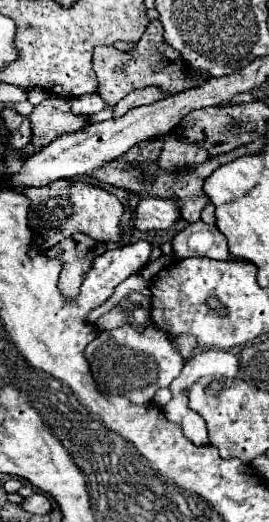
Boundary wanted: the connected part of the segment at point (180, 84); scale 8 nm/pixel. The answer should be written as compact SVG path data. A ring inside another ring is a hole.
M158 19L150 21L148 27L146 27L146 33L142 35L136 51L134 51L134 57L128 61L126 69L124 69L124 75L114 75L114 65L120 65L126 61L126 55L120 53L118 49L114 47L94 47L94 71L98 75L98 95L108 103L108 105L116 105L124 95L128 95L130 91L134 89L140 89L140 87L148 87L148 85L154 85L158 89L162 89L166 95L176 95L180 91L186 91L190 87L196 87L196 85L202 85L206 83L206 77L192 77L188 73L188 65L186 61L182 59L182 55L170 47L164 37L162 37L162 23Z

